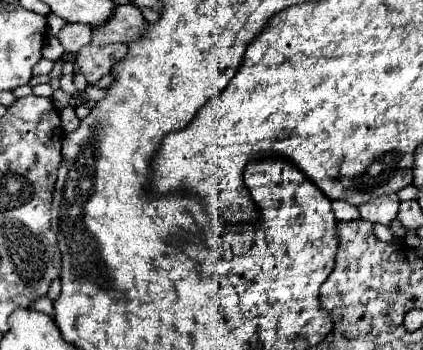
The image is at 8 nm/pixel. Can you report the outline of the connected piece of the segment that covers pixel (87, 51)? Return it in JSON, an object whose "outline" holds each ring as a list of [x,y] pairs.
{"outline":[[[110,43],[102,47],[86,45],[78,51],[76,61],[80,65],[80,71],[86,75],[88,83],[94,85],[100,77],[110,73],[112,61],[120,61],[126,55],[126,45],[124,43]]]}

